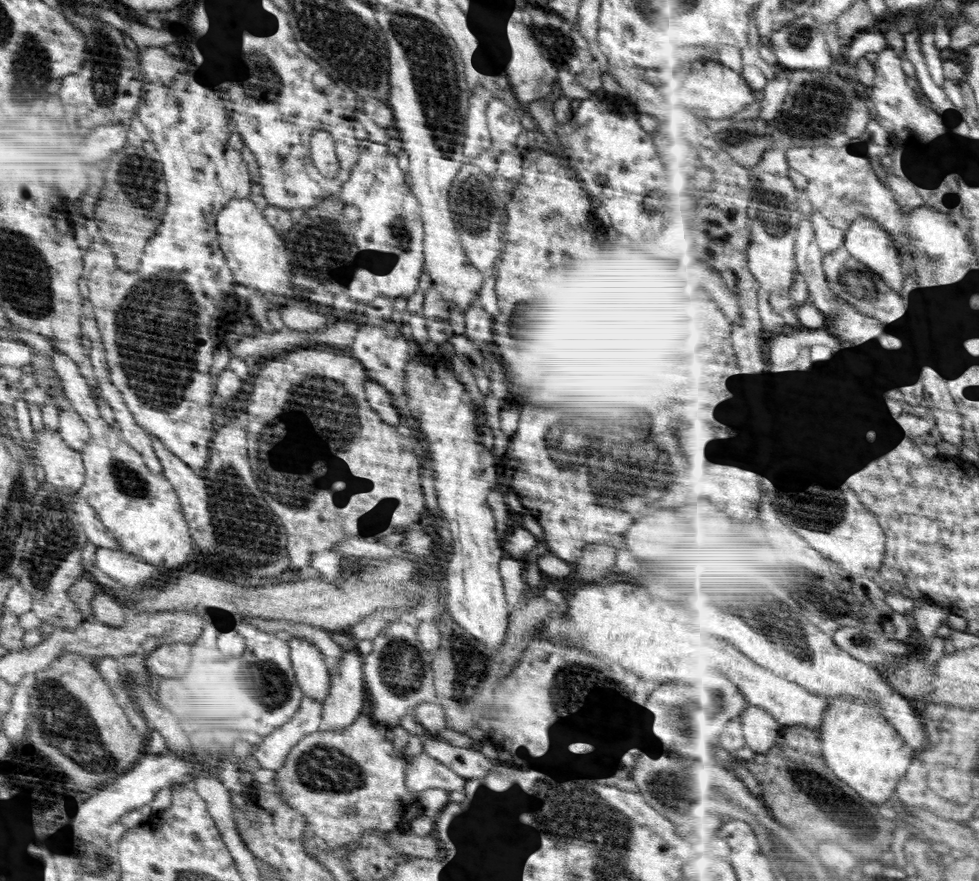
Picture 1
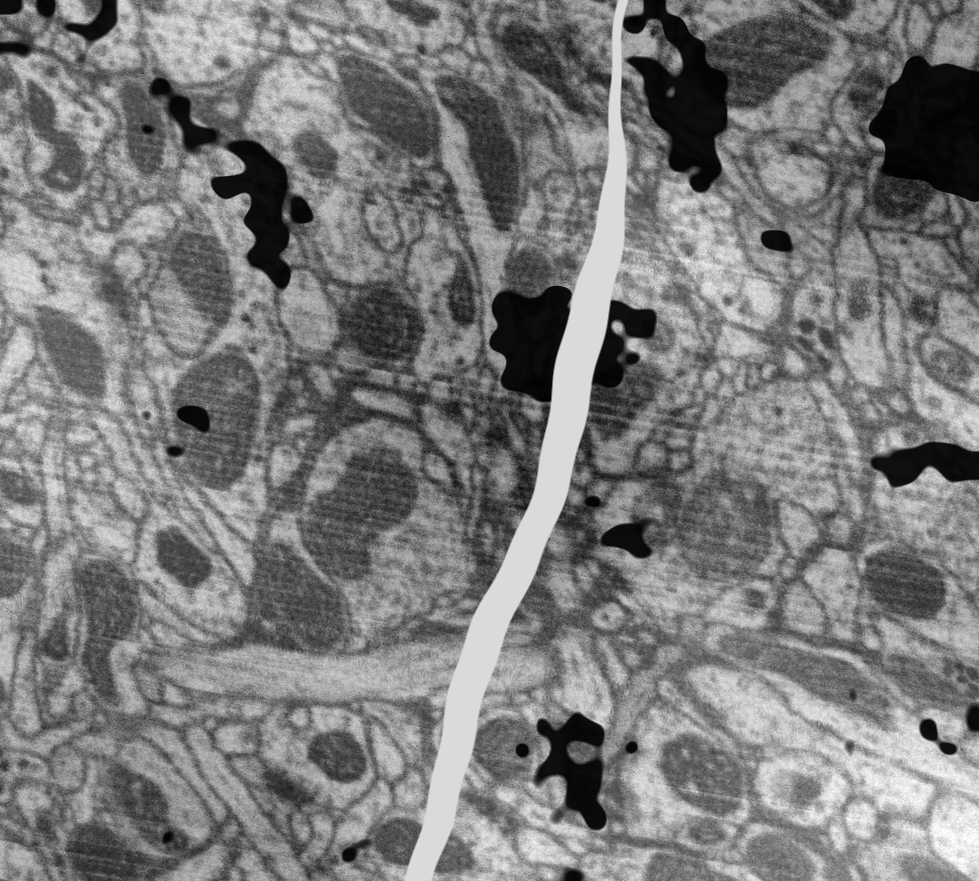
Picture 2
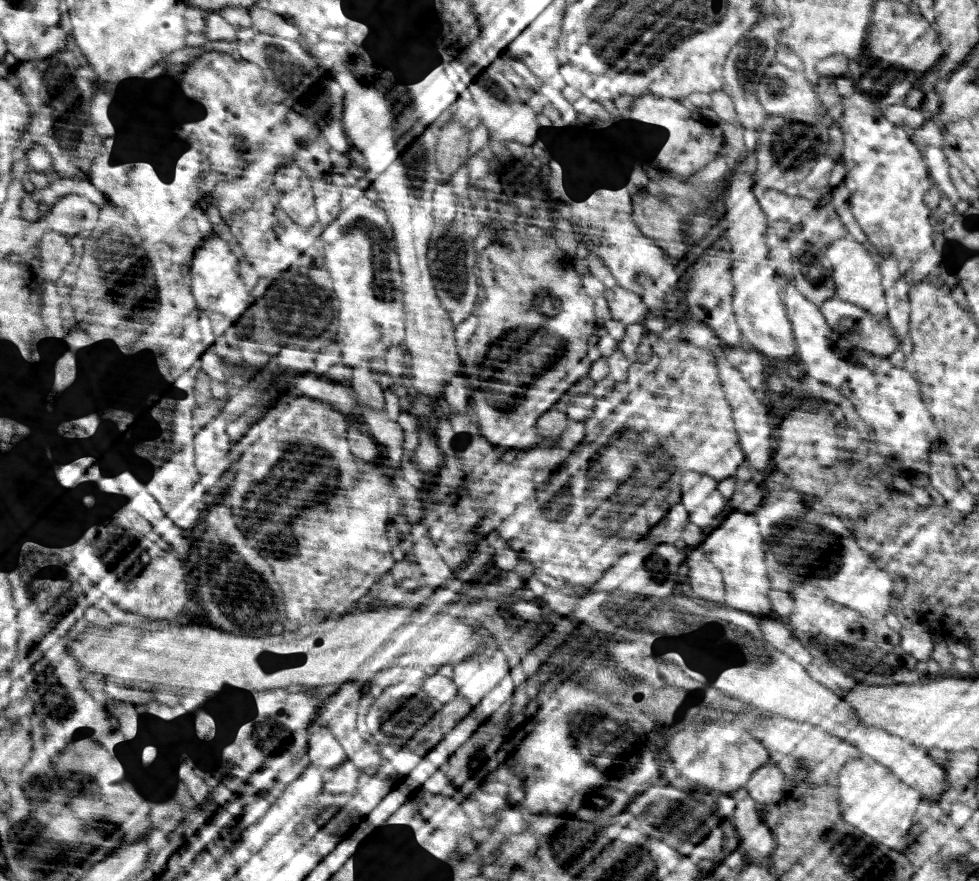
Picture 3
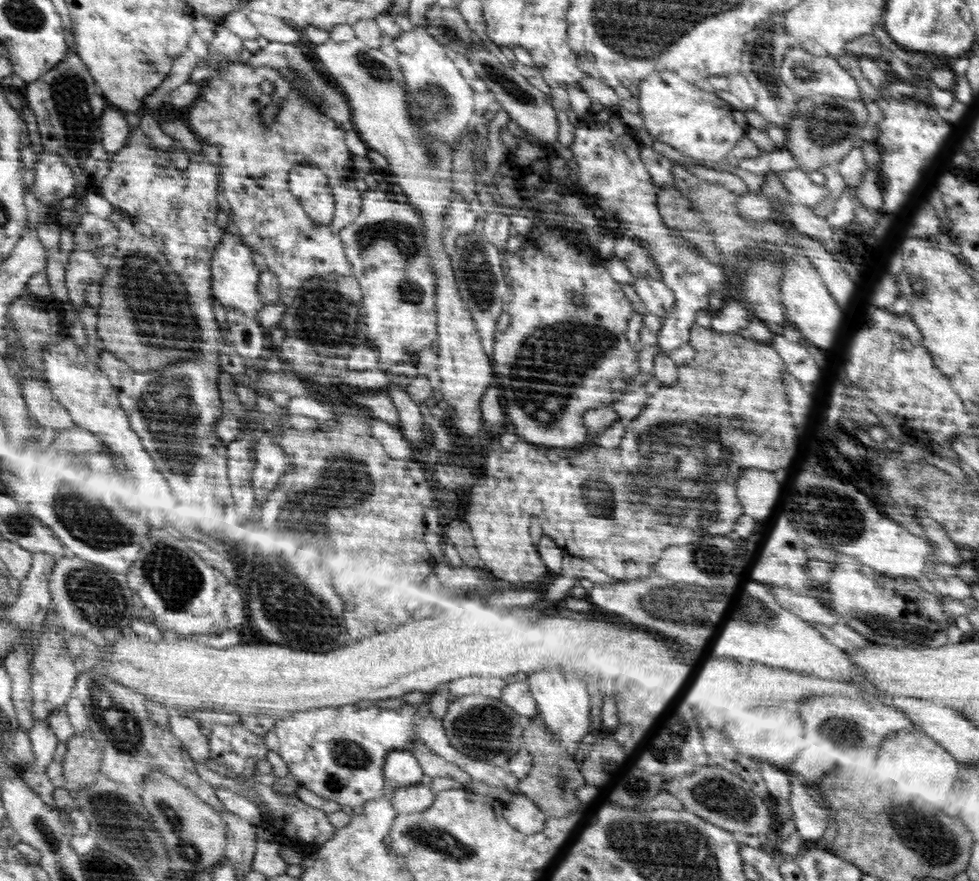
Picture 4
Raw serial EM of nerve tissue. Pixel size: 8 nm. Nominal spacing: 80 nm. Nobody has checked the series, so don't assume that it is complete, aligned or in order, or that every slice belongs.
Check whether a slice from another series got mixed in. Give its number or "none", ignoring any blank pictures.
none

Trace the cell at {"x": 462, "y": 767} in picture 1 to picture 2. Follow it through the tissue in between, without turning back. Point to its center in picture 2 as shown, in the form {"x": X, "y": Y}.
{"x": 581, "y": 840}

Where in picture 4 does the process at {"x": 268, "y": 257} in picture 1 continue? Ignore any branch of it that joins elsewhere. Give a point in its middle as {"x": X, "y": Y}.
{"x": 236, "y": 277}

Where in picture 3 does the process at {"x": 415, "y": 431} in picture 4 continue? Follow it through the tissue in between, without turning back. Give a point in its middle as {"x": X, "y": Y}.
{"x": 368, "y": 392}

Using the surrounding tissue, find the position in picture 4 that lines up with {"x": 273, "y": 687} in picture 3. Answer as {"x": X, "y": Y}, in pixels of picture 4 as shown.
{"x": 340, "y": 702}

